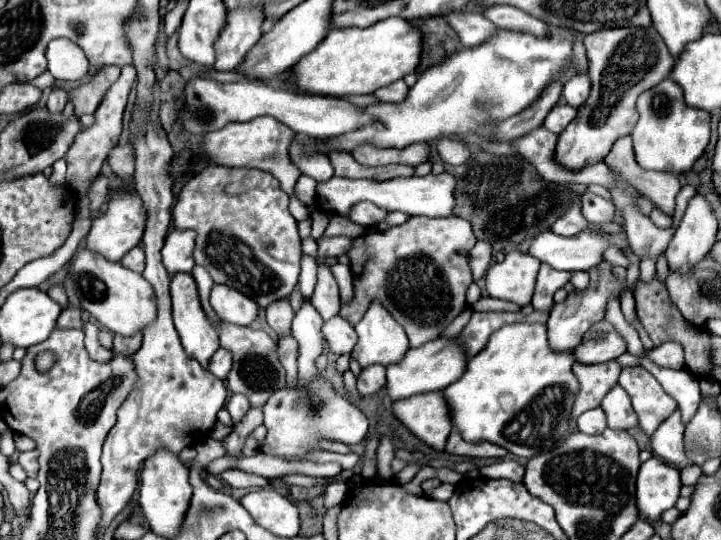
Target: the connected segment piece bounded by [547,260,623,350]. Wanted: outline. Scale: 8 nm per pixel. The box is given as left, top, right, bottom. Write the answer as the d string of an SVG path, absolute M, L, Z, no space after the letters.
M603 260L599 266L597 266L597 272L599 272L599 282L597 284L589 284L585 292L577 292L573 290L563 302L555 304L551 308L551 316L549 316L549 322L547 322L547 332L549 332L549 342L551 342L551 348L557 348L557 350L573 350L583 334L597 322L603 320L603 312L605 312L605 306L607 306L607 300L611 300L611 296L615 298L621 298L621 290L623 286L617 282L617 278L613 276L613 266L611 262Z

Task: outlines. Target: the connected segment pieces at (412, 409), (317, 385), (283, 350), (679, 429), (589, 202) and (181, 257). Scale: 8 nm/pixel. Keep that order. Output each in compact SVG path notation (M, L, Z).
M427 392L423 396L397 400L393 404L393 412L419 440L437 452L443 452L443 444L447 444L453 424L441 392Z
M319 378L311 384L311 392L305 398L299 398L297 388L277 390L267 404L263 406L267 438L263 440L261 452L279 456L283 460L301 460L307 452L319 450L319 440L337 440L345 444L359 444L367 434L367 418L363 412L353 406L353 402L337 394L325 378Z
M287 336L279 340L279 360L286 370L286 382L290 387L295 384L297 378L297 344L293 336Z
M677 408L651 436L653 454L675 468L691 466L683 448L683 430L685 430L685 424L681 422L681 412Z
M591 192L583 194L583 216L587 222L611 222L615 206Z
M173 228L163 246L163 264L169 274L175 272L191 272L195 266L193 260L195 248L195 232Z

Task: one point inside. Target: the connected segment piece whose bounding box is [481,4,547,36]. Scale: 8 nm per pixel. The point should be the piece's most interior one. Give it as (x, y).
(509, 17)

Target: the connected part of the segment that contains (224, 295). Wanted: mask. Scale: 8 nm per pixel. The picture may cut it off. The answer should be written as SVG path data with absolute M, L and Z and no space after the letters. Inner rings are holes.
M213 284L209 300L217 316L229 324L249 326L257 318L257 312L259 312L259 306L251 298L223 284Z

